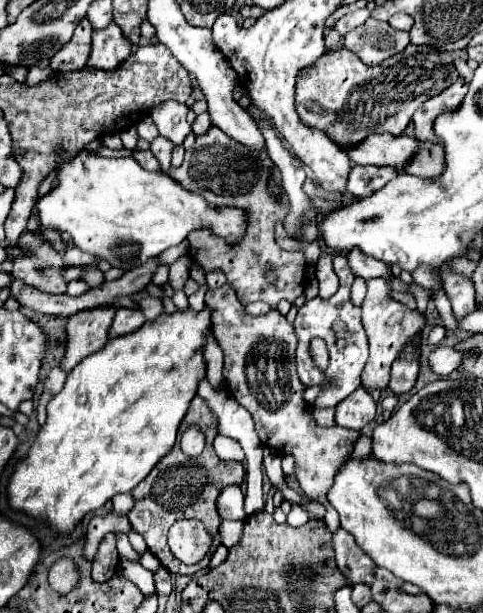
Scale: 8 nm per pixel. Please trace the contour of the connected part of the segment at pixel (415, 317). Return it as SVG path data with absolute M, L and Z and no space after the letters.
M383 278L367 280L367 298L363 302L363 326L365 326L365 332L369 338L369 360L367 360L363 374L361 374L363 388L377 388L377 390L387 388L389 368L391 368L393 360L403 350L403 344L411 336L421 332L427 322L427 316L423 312L409 310L407 306L393 300L389 292L391 292L391 288L389 288L387 280L383 280Z

